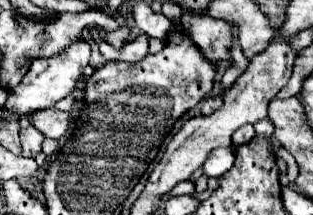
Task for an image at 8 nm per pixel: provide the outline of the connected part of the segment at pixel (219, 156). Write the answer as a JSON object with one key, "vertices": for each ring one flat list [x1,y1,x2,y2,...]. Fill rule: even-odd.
{"vertices":[[219,148,219,150,213,150,209,156,207,156,207,162,203,164,203,174,205,176,221,176,225,174,231,166,233,166,233,150,231,148]]}

